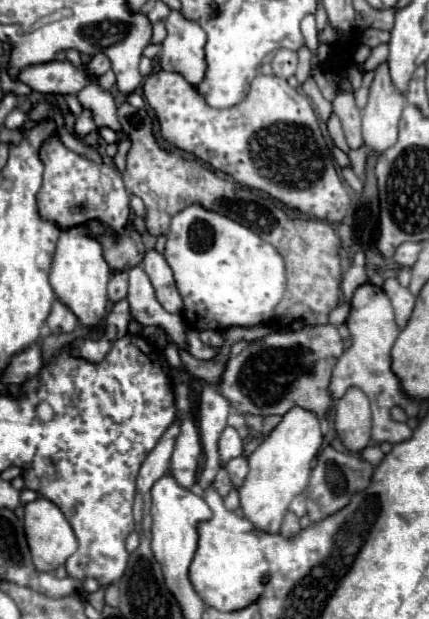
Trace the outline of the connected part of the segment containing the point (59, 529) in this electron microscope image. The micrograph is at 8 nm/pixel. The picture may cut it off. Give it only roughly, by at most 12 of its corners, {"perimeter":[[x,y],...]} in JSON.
{"perimeter":[[45,497],[25,503],[33,565],[55,571],[77,549],[61,509]]}

